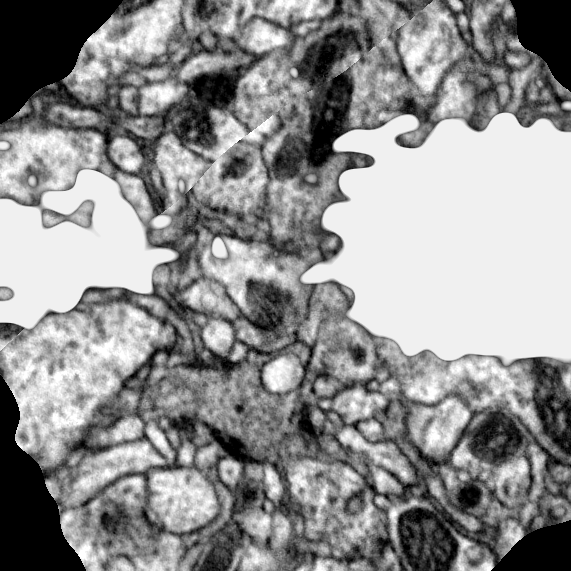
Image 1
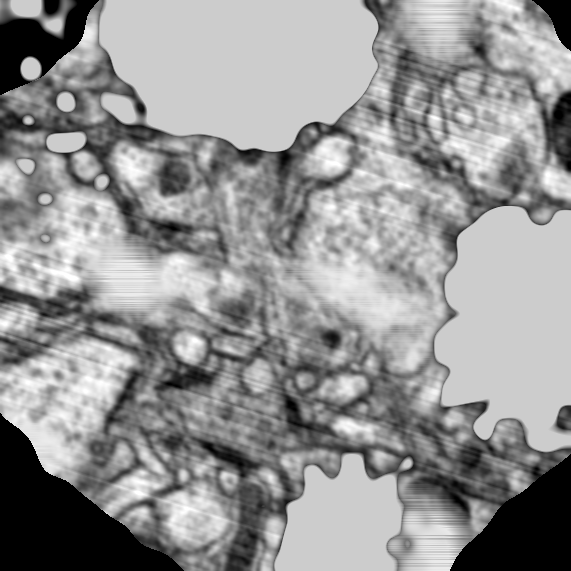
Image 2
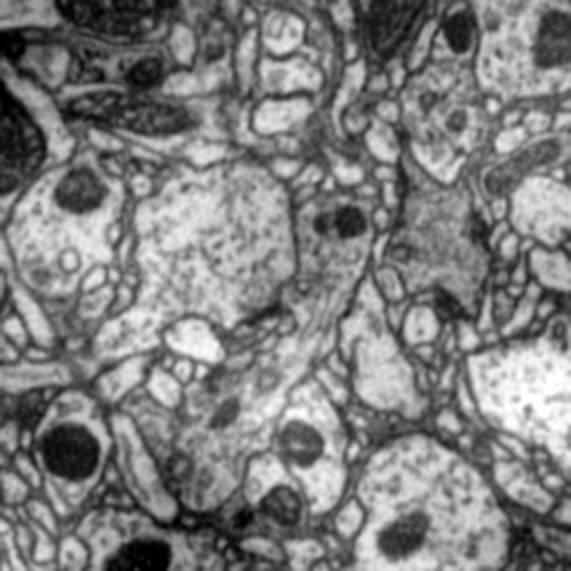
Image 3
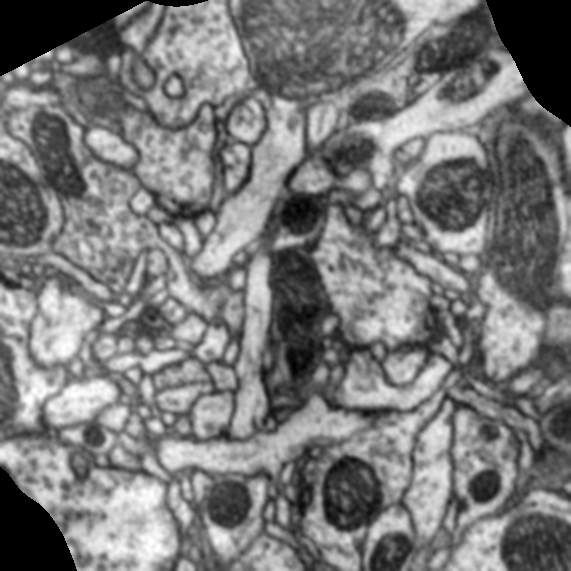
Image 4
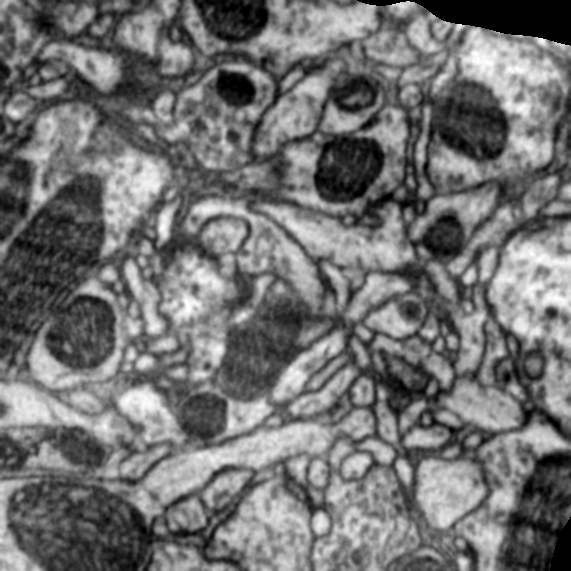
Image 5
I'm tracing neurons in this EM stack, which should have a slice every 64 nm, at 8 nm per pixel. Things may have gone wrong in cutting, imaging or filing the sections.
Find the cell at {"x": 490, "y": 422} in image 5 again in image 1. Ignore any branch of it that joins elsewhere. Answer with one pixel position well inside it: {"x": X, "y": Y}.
{"x": 99, "y": 468}

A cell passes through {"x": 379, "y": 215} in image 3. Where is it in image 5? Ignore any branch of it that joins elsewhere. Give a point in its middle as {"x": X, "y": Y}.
{"x": 363, "y": 393}

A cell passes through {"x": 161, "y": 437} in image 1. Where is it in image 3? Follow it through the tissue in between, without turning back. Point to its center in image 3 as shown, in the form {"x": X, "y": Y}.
{"x": 525, "y": 313}

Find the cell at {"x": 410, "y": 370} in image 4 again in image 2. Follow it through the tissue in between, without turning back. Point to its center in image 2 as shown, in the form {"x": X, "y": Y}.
{"x": 329, "y": 159}

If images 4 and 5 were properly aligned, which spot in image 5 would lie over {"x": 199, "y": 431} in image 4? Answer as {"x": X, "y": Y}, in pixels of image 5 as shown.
{"x": 419, "y": 313}

